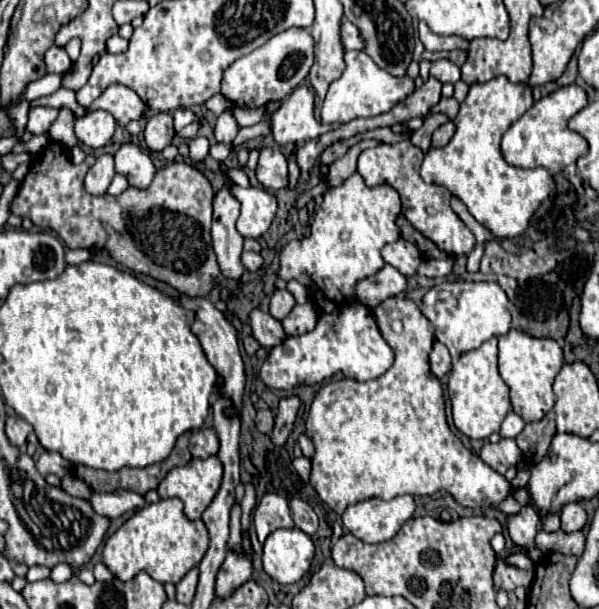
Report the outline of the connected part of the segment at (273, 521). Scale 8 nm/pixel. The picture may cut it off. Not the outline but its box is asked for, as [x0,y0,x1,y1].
[254,494,292,544]

